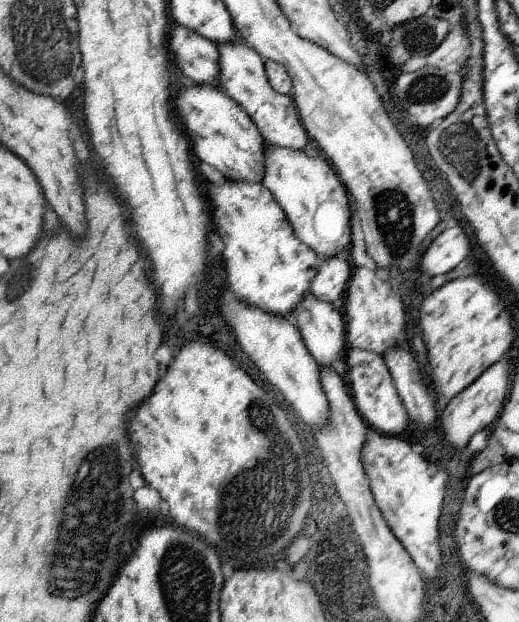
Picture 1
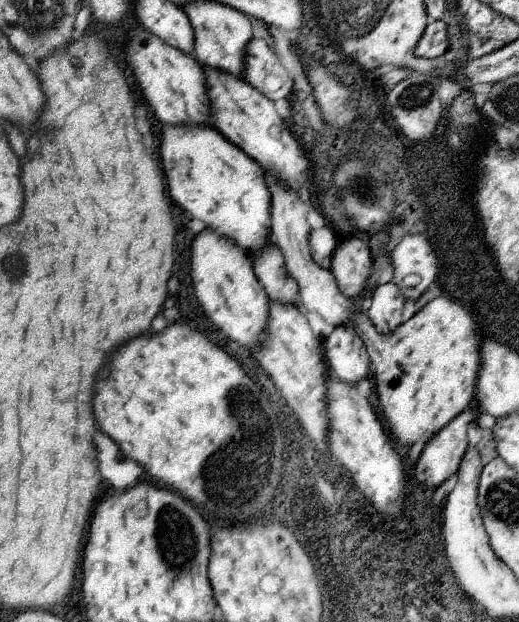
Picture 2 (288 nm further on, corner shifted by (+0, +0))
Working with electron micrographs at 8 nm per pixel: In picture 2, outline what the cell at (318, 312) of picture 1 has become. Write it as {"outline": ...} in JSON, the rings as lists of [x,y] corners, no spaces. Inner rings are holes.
{"outline":[[[269,240],[269,246],[263,248],[259,256],[251,256],[255,276],[263,290],[267,292],[269,300],[273,302],[283,302],[283,304],[293,304],[295,296],[299,294],[299,286],[287,272],[287,264],[283,260],[283,254],[279,246]]]}

